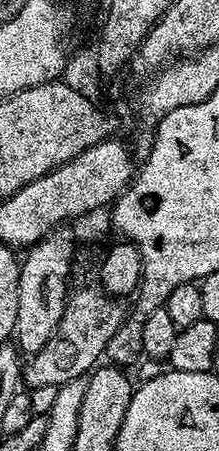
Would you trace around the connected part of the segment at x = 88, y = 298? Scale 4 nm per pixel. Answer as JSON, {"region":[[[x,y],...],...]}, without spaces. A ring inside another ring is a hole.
{"region":[[[99,286],[84,287],[81,291],[73,290],[64,304],[62,321],[55,337],[36,355],[23,364],[22,379],[29,388],[42,385],[62,386],[75,379],[84,379],[105,358],[104,350],[110,345],[110,337],[118,333],[124,324],[126,307],[119,298],[107,295]]]}

